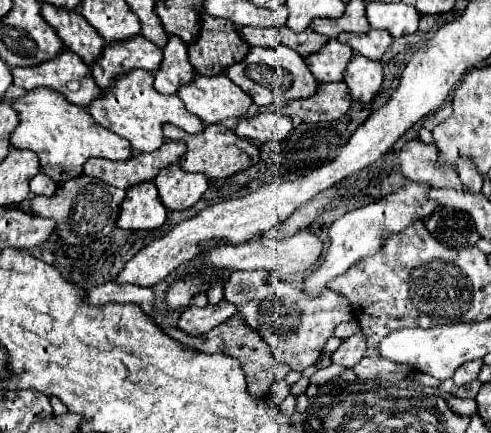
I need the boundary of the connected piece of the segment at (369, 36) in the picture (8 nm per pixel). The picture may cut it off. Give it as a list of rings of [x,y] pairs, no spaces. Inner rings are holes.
[[[371,29],[369,33],[363,33],[363,35],[355,35],[355,33],[341,33],[337,37],[341,43],[349,45],[353,51],[361,53],[363,57],[367,59],[373,59],[373,61],[379,61],[381,55],[385,53],[385,49],[391,45],[393,37],[387,35],[387,31],[375,31]]]

